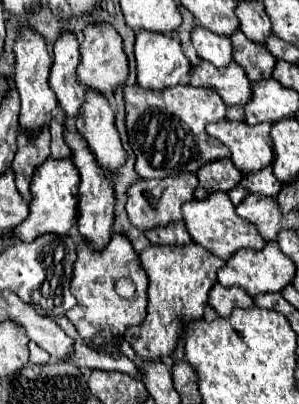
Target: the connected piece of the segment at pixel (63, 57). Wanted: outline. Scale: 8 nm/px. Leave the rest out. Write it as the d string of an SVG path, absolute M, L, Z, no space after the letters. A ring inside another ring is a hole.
M64 32L54 44L52 52L54 52L54 64L52 64L48 84L54 90L66 118L78 118L86 98L86 90L82 90L76 80L76 68L80 64L76 36Z

